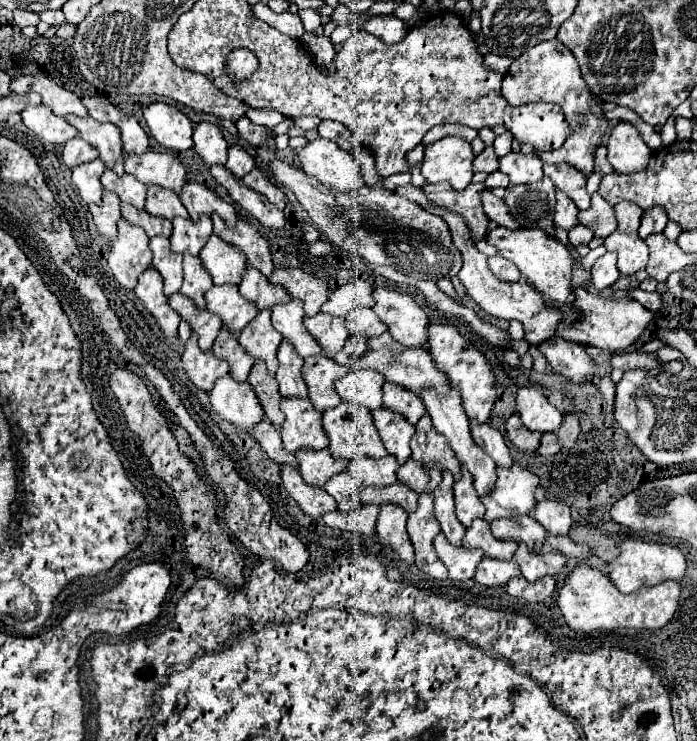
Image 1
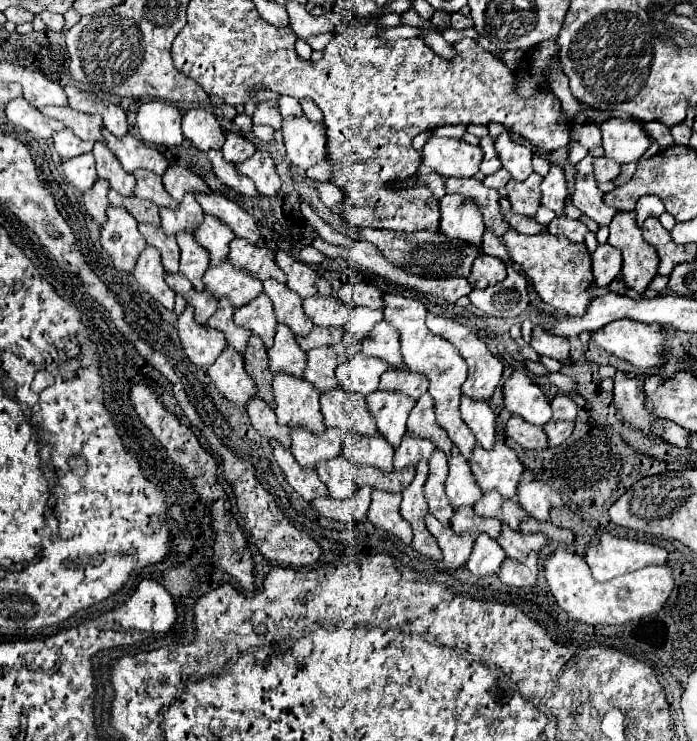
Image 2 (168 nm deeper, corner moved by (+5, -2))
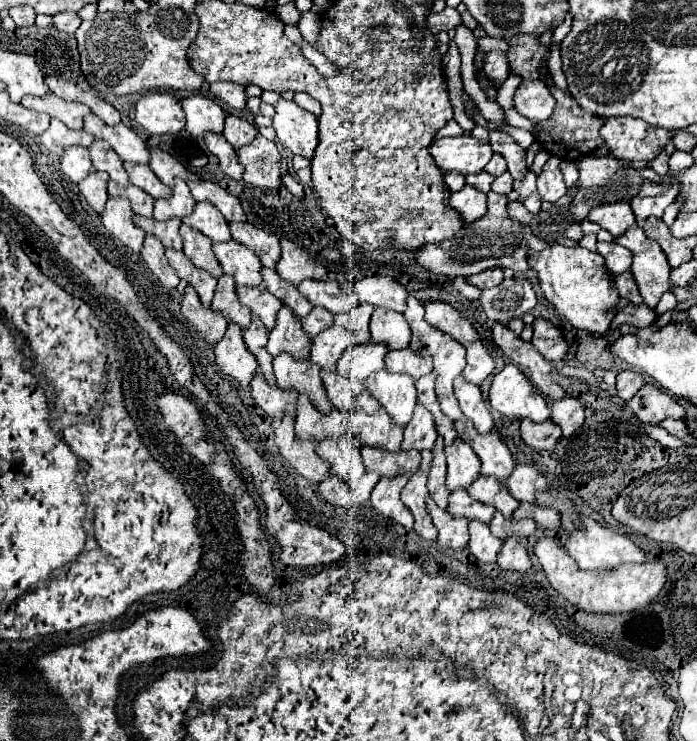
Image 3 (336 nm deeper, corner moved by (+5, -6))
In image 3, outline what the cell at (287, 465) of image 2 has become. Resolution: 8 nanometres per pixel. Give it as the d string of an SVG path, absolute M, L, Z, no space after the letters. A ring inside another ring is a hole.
M281 418L275 424L275 442L281 450L281 454L289 460L289 464L311 482L319 484L329 476L329 462L325 462L317 452L317 442L297 442L297 436L293 434L293 422L295 418Z

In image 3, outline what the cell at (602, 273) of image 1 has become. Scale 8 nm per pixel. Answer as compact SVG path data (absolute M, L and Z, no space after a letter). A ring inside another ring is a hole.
M599 242L597 244L597 252L605 258L605 266L609 268L609 272L613 276L625 272L631 268L633 262L633 252L619 246L617 242Z

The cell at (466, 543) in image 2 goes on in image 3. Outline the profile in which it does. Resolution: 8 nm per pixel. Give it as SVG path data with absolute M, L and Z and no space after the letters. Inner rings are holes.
M431 496L427 498L427 510L433 518L433 524L435 524L437 532L439 532L437 540L439 540L441 546L447 546L447 548L467 546L467 542L469 542L469 530L467 530L469 520L467 518L449 516L447 510L441 510L439 506L435 506Z

